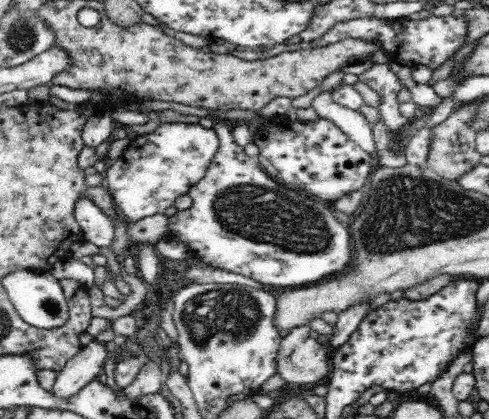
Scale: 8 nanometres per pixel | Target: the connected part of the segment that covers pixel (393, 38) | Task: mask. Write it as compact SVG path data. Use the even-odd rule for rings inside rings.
M377 17L372 19L354 20L331 29L330 33L324 34L318 42L306 44L306 47L319 47L347 36L374 39L380 43L389 61L406 63L407 65L426 64L432 70L437 69L446 59L450 58L455 50L461 46L467 35L466 19L463 17L434 18L430 17L419 22L408 21L407 18L382 20Z

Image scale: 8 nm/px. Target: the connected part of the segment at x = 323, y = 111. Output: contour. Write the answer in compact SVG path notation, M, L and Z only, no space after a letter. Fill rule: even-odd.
M320 94L311 104L317 112L317 116L327 118L340 127L340 130L350 137L357 145L366 152L373 153L376 150L373 127L370 122L360 113L333 102L331 94Z

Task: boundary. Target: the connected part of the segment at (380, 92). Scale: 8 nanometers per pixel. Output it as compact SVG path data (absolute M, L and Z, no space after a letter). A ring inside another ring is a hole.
M374 64L368 72L364 74L357 74L358 82L364 83L370 87L376 95L378 95L377 108L384 119L384 123L397 133L402 130L410 119L406 119L400 115L398 108L400 102L398 101L398 94L403 87L398 83L396 76L390 72L387 64Z

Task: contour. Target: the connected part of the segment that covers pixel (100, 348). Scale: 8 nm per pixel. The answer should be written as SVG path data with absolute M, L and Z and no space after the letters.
M92 340L68 360L62 370L58 371L52 393L60 403L76 401L80 392L103 371L107 350L104 342L97 344Z

